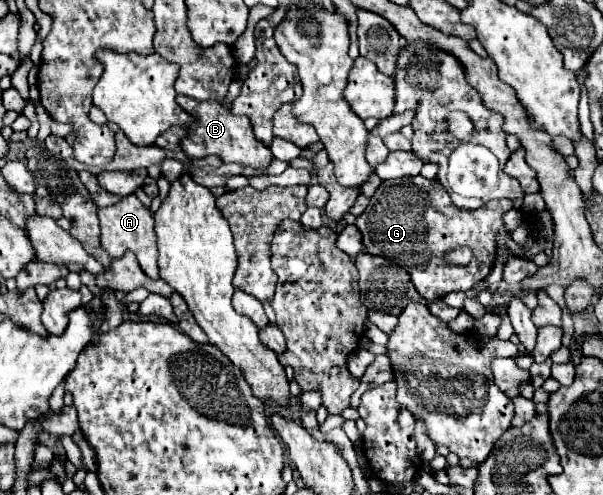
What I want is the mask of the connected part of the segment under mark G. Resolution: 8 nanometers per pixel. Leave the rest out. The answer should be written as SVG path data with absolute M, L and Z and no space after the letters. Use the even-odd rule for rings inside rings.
M418 174L418 176L406 176L406 178L398 178L398 180L384 180L378 186L378 190L374 192L374 196L370 198L368 208L356 218L356 226L364 236L364 252L394 260L398 266L408 270L420 296L424 296L426 300L440 300L448 292L470 290L472 286L476 286L490 274L490 270L494 266L494 258L496 258L496 236L498 236L500 228L504 226L502 216L510 208L512 208L512 200L492 200L478 210L462 210L452 204L446 188L438 180L428 180ZM462 244L472 248L472 252L474 252L472 264L468 264L464 268L446 266L444 258L442 258L444 250L462 246Z

